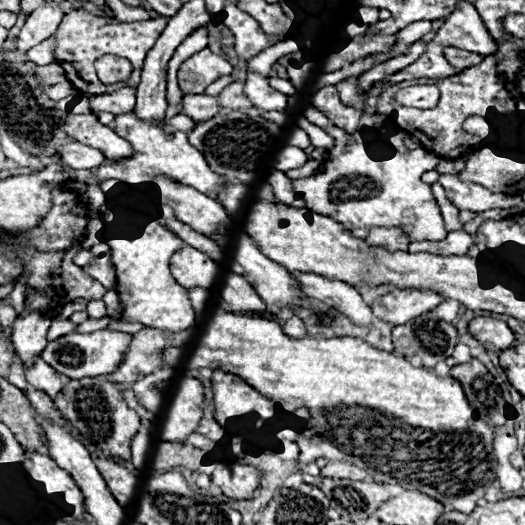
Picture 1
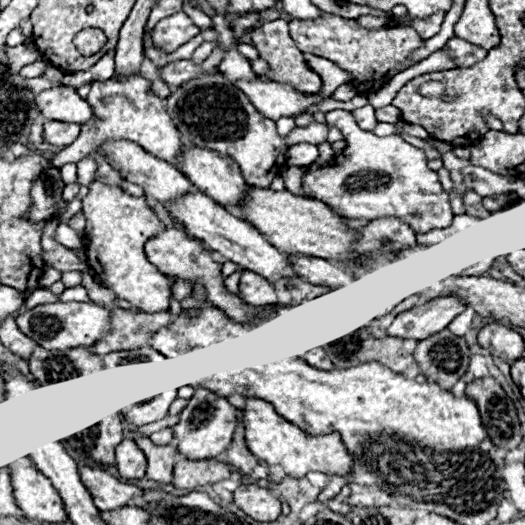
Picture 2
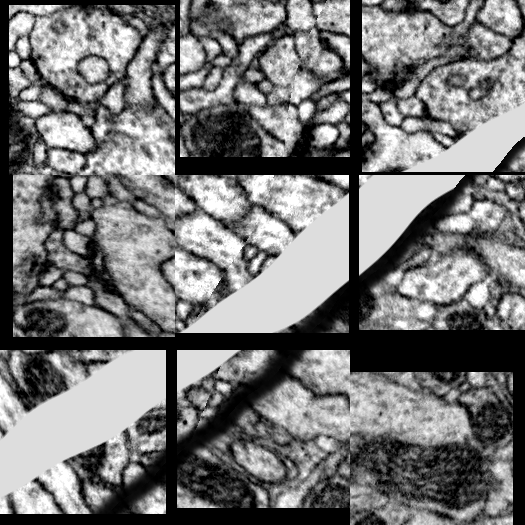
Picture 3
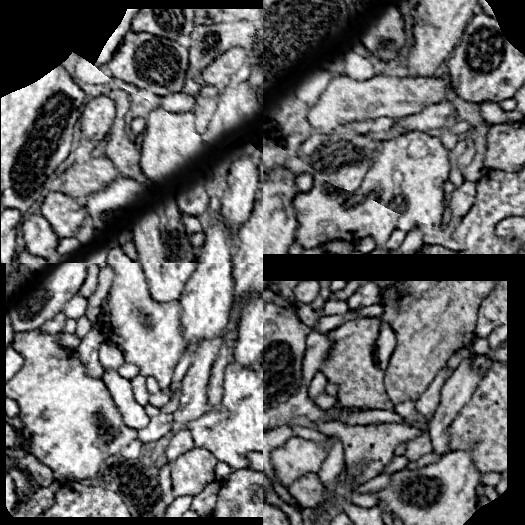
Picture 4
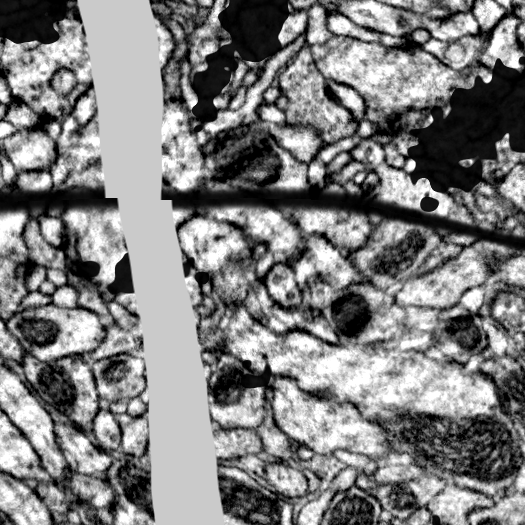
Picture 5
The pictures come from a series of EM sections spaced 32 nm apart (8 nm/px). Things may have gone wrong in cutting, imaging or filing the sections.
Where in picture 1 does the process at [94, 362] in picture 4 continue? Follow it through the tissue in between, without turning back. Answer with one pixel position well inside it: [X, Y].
[77, 285]

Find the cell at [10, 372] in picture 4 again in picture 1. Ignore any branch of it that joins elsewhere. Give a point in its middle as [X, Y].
[29, 334]

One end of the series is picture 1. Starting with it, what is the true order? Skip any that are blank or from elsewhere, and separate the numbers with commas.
1, 2, 3, 5, 4

